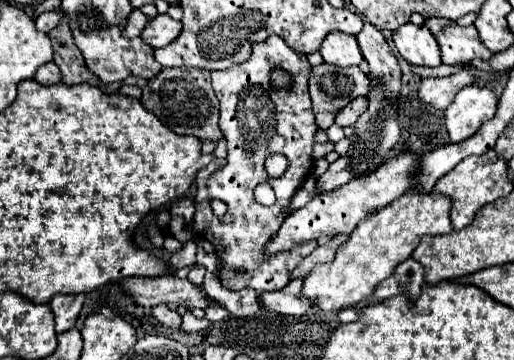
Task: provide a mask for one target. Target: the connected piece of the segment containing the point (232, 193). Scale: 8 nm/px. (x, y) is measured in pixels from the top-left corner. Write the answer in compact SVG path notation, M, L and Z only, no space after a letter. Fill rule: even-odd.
M271 36L261 44L253 46L251 58L245 64L231 66L223 72L211 72L213 90L219 98L219 128L227 138L227 164L219 170L215 170L207 180L209 198L197 204L195 212L195 224L191 226L201 238L209 240L215 248L215 254L219 260L223 260L221 268L221 284L239 290L239 288L253 288L259 292L265 290L281 290L289 282L289 274L293 268L307 256L315 246L299 246L299 250L289 250L287 254L277 254L275 258L263 256L263 246L269 242L271 234L279 230L283 224L283 208L291 202L295 190L305 180L307 172L313 166L311 160L311 146L315 144L313 134L317 130L313 110L311 110L311 98L307 92L307 80L309 80L309 62L307 56L291 50L283 38ZM279 68L289 74L291 86L289 88L275 88L271 82L271 72ZM281 152L285 154L291 164L287 172L281 178L269 178L263 162L269 154ZM269 182L275 190L277 202L273 206L263 206L255 200L253 190L257 184ZM219 198L227 204L227 214L223 218L217 218L211 212L209 200Z

